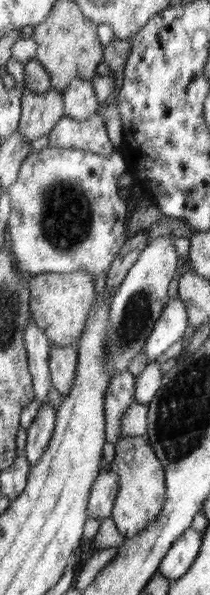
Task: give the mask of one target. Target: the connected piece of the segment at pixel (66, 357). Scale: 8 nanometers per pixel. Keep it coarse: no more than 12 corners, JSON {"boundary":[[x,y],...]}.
{"boundary":[[50,344],[53,386],[65,397],[77,376],[79,347]]}

